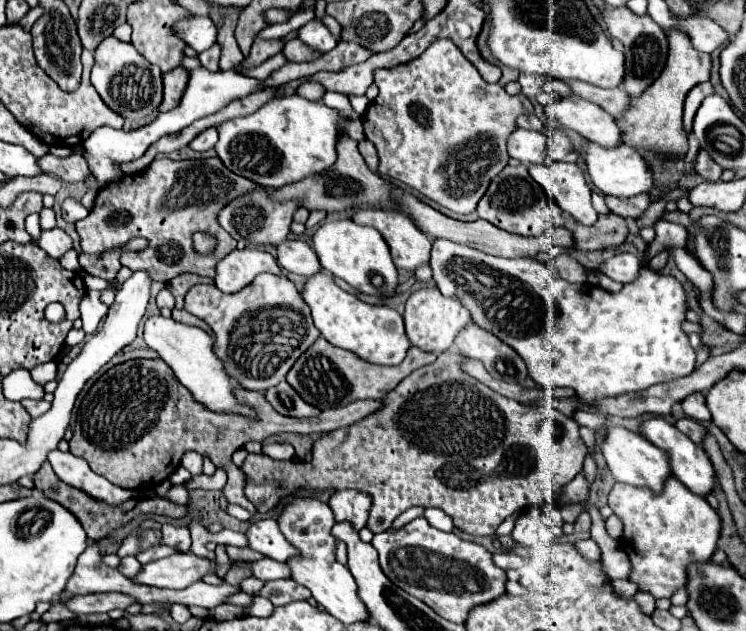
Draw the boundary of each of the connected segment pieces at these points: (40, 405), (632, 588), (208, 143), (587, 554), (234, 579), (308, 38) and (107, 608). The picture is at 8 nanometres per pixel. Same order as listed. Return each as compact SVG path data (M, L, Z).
M23 400L21 404L33 418L41 416L41 410L49 410L49 406L51 406L47 400Z
M613 580L613 590L617 590L621 596L635 596L639 588L631 580Z
M209 128L205 132L201 132L199 136L195 136L191 142L189 142L189 148L191 150L197 150L197 152L205 152L209 148L213 148L217 142L217 130L215 128Z
M579 540L579 542L575 542L575 548L577 548L577 552L585 558L585 560L589 560L589 562L599 562L601 558L601 550L599 550L599 546L595 544L595 540Z
M237 562L237 564L233 564L231 570L227 572L225 580L227 580L229 584L233 584L233 586L239 586L241 580L243 580L243 578L249 578L249 576L251 576L249 564L247 564L247 562Z
M319 20L307 22L307 24L299 30L299 38L301 38L307 46L311 46L311 48L315 48L315 50L319 50L319 52L333 50L333 46L337 44L335 36L333 36L333 34L329 32L329 28L327 28L323 22L319 22Z
M87 594L75 598L73 604L65 604L73 614L93 614L93 612L111 612L115 608L127 610L131 604L137 604L133 596L127 594Z

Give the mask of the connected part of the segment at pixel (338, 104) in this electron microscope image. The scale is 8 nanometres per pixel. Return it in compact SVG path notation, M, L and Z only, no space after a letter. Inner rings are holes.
M327 92L327 94L323 96L321 102L323 102L325 106L337 110L337 112L339 112L343 118L347 118L347 120L359 120L359 118L361 118L359 114L355 114L355 110L351 108L351 102L349 102L349 98L347 98L345 94L339 94L339 92Z

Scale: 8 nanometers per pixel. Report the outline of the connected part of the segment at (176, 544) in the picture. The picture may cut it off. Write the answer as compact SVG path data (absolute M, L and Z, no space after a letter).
M163 524L161 528L161 544L175 548L177 552L191 552L191 536L185 526Z

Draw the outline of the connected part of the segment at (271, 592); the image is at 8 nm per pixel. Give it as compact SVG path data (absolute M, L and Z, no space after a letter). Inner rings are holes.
M271 580L265 582L265 586L257 592L257 596L271 600L275 606L285 606L293 600L309 600L311 592L305 590L305 586L297 584L295 580Z

